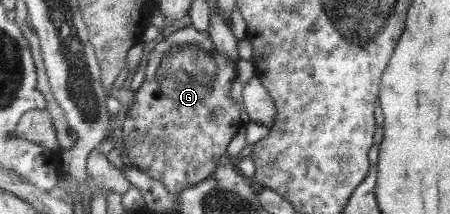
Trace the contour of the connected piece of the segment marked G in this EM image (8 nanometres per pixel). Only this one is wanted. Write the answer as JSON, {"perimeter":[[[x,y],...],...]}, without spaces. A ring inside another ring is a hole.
{"perimeter":[[[193,25],[179,29],[157,43],[147,64],[146,76],[135,94],[135,103],[127,110],[124,120],[124,147],[135,168],[160,180],[170,191],[183,192],[215,172],[221,161],[227,158],[229,140],[243,125],[241,110],[231,96],[233,82],[237,80],[237,65],[217,50],[211,33],[202,33]],[[158,138],[170,142],[165,152],[158,145]]]}

